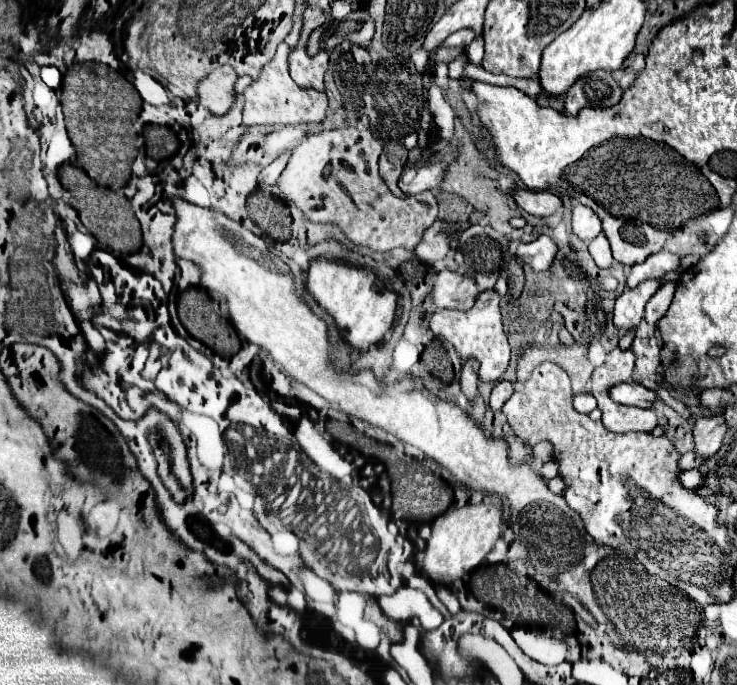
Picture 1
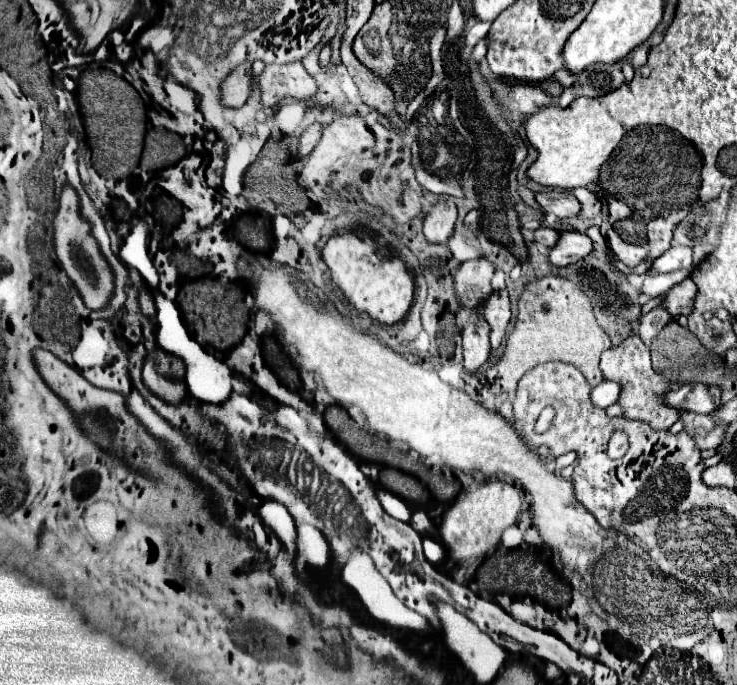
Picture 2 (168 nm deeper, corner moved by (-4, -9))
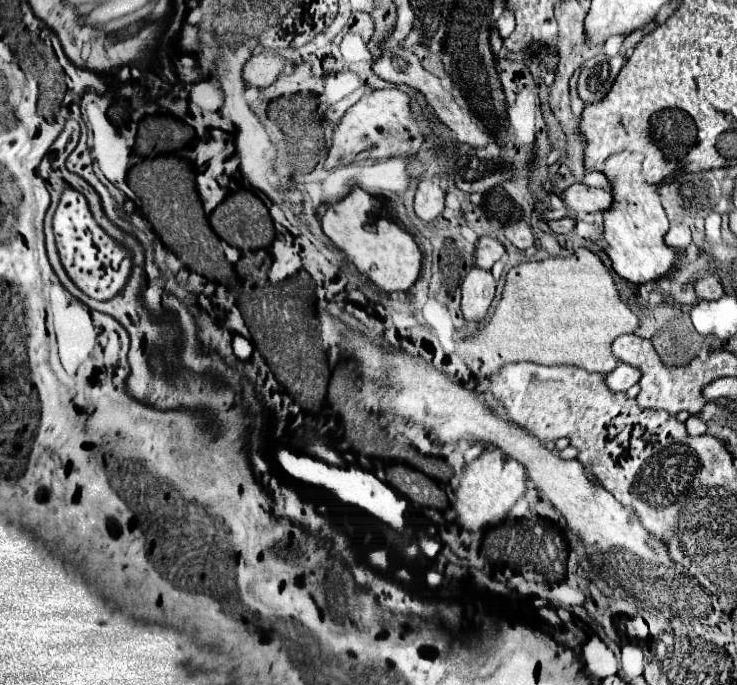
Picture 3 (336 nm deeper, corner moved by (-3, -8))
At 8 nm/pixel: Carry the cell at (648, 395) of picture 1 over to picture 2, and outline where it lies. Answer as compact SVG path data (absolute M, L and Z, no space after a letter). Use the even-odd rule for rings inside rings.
M683 384L665 394L665 402L687 412L709 414L721 406L721 388L707 384Z

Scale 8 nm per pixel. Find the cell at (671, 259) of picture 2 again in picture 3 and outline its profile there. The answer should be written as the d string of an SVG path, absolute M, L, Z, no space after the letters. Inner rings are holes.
M674 225L670 227L668 235L666 235L666 243L678 251L686 249L690 243L692 243L692 237L690 237L690 229L686 225Z

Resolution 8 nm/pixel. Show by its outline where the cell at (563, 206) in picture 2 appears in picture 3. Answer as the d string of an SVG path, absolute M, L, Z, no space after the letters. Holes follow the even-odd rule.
M574 183L568 189L560 193L562 203L572 215L582 215L582 213L598 213L610 207L612 195L610 191L604 189L588 189L582 183Z

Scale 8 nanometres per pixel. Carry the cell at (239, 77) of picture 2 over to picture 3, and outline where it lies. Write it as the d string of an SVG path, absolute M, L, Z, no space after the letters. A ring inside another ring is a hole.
M264 49L262 53L250 57L242 69L242 79L246 87L258 87L266 89L270 87L278 73L284 69L284 59L280 59L274 51Z

